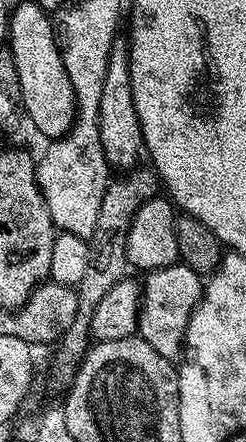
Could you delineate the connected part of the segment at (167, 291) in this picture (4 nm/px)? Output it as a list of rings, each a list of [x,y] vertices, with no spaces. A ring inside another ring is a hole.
[[[182,262],[153,270],[142,277],[137,334],[142,340],[149,342],[149,346],[153,346],[153,350],[157,350],[161,358],[172,362],[180,359],[191,315],[199,305],[199,299],[203,297],[203,290],[201,277]]]

